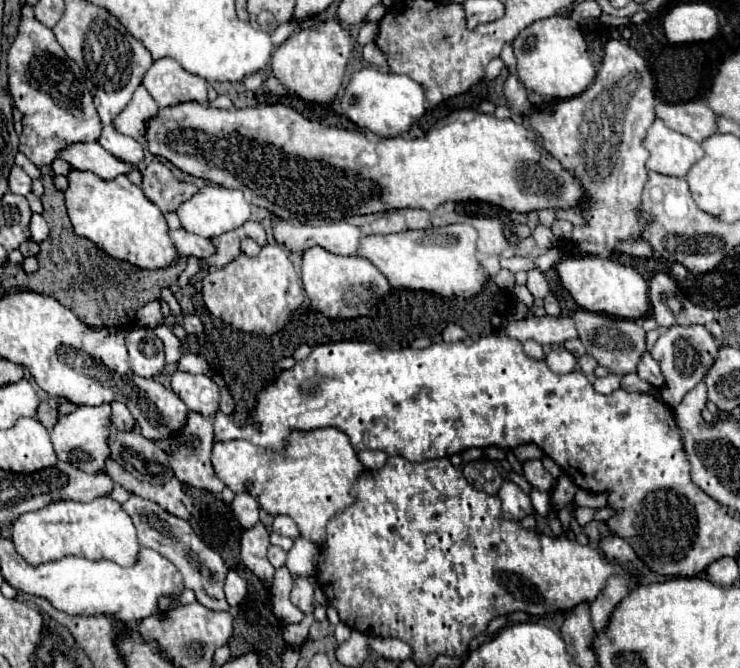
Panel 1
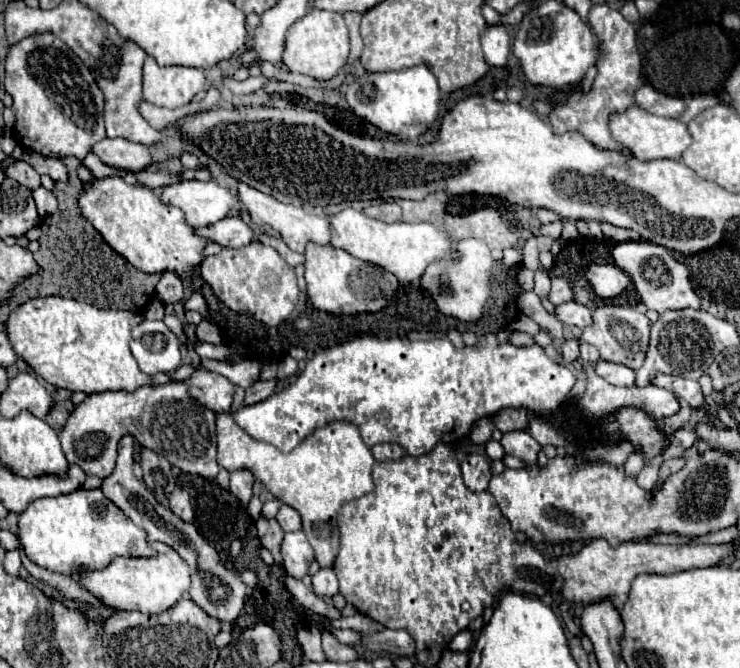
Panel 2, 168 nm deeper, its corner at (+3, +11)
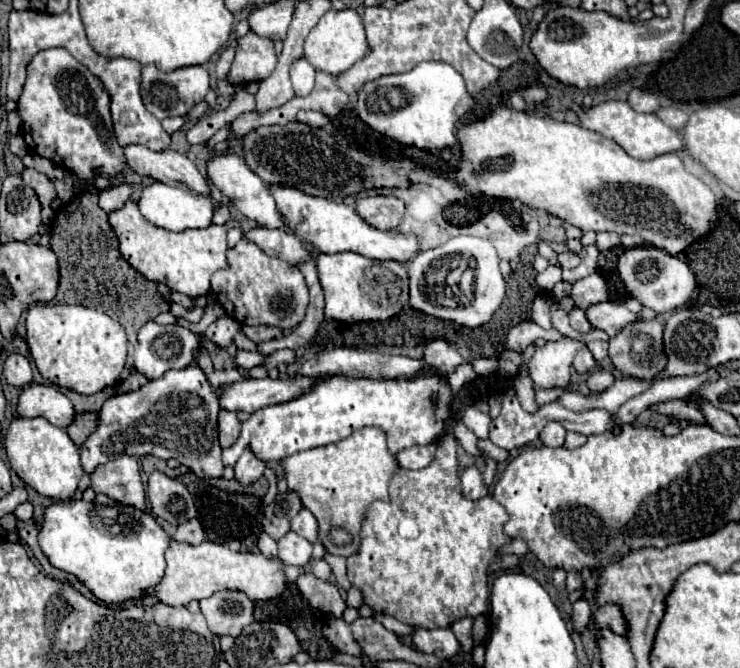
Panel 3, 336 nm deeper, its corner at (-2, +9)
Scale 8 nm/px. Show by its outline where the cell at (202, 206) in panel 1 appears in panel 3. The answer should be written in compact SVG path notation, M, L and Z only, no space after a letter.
M154 182L152 186L146 186L142 192L142 198L138 200L138 206L146 220L150 220L152 224L160 228L174 230L174 232L180 232L186 228L208 228L214 216L214 202L210 196L202 196L202 194L194 196L192 192L184 188L168 186L162 182Z

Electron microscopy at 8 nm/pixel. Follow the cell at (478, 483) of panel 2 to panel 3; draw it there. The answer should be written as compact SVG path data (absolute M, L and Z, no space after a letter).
M468 466L462 476L460 476L460 482L462 482L462 492L466 498L470 500L478 500L478 498L484 498L488 494L488 486L484 484L482 480L482 472L476 468L476 466Z

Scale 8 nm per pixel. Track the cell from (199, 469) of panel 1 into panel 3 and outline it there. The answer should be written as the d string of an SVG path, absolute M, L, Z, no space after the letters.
M200 368L170 370L162 378L150 380L144 388L112 396L102 404L96 430L80 446L82 468L86 474L92 474L96 466L122 454L152 454L164 460L176 458L200 478L220 478L224 462L218 444L218 412L216 394Z

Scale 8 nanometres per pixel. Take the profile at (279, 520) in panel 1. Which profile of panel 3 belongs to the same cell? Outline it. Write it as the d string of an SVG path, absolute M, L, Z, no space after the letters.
M302 508L300 514L296 514L296 518L292 518L292 532L304 536L312 544L318 540L318 524L316 524L316 518L312 516L310 510Z

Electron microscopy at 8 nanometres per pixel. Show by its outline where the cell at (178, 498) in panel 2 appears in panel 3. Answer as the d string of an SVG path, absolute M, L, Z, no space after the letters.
M194 518L192 522L182 522L176 528L174 538L180 542L188 542L188 544L200 544L204 540L204 530L202 530L200 522Z

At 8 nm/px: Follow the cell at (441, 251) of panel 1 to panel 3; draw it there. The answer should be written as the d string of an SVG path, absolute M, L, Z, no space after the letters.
M268 186L272 192L276 206L288 226L302 238L314 244L316 250L324 254L336 254L336 252L356 252L372 260L396 260L396 262L410 262L420 252L420 238L416 234L402 234L394 230L376 230L374 226L368 226L352 206L336 204L326 198L308 196L294 188L284 186Z

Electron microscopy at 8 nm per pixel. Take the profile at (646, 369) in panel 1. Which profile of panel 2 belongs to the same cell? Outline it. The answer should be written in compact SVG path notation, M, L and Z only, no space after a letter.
M657 376L653 380L653 384L673 392L681 406L689 406L693 410L709 412L709 404L705 402L701 386L695 380L687 380L687 378L679 378L679 376Z

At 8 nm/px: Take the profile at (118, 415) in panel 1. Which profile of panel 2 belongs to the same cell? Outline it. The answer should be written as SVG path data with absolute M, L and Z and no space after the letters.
M125 436L119 442L119 456L117 456L117 464L115 470L103 478L101 484L101 492L115 504L119 506L135 524L139 524L139 528L147 530L147 540L151 542L165 542L171 544L171 548L175 548L185 560L187 564L191 564L191 568L195 568L193 572L193 582L191 582L191 600L211 618L233 626L239 612L243 610L245 604L245 594L247 594L247 586L241 582L241 578L233 572L227 570L219 564L219 554L215 548L211 548L207 544L207 540L203 540L203 536L199 536L197 528L193 524L187 524L183 520L179 520L171 510L165 510L153 496L153 492L143 484L143 480L133 476L131 470L133 464L133 438Z

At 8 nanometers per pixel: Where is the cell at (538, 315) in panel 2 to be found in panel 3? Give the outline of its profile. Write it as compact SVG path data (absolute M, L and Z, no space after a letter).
M572 308L570 310L570 326L576 330L576 332L588 332L588 330L592 330L592 326L590 326L590 322L586 320L586 316L584 316L584 310L580 310L580 308Z

